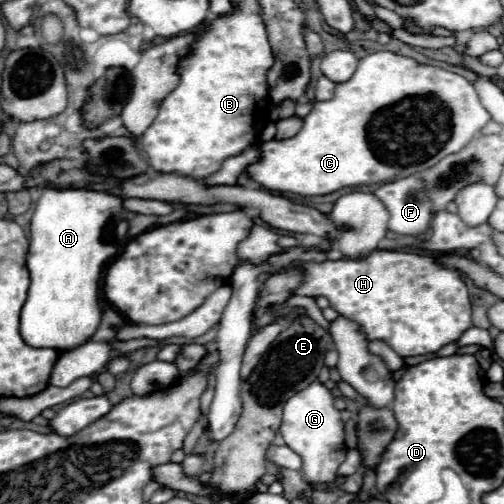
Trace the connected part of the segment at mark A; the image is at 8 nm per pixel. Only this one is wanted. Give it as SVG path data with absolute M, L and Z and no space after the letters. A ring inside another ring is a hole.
M43 188L31 220L31 246L27 254L27 268L31 274L31 284L27 290L27 300L21 308L21 338L31 348L53 348L59 352L71 352L97 332L101 324L99 308L99 284L101 272L107 262L117 254L121 242L127 238L127 222L123 218L123 198L93 192L93 190L57 190Z

